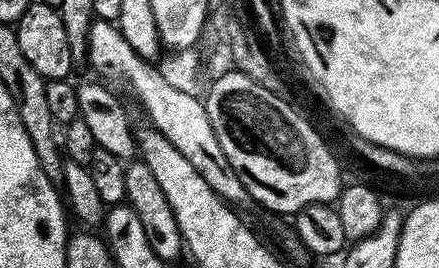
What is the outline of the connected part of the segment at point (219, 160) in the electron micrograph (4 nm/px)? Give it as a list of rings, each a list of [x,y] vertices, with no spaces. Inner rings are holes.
[[[96,19],[91,23],[88,31],[89,61],[91,67],[99,73],[95,73],[99,78],[119,77],[120,80],[126,81],[127,87],[134,92],[135,99],[146,108],[146,113],[150,116],[151,123],[154,124],[151,126],[160,135],[164,135],[164,139],[172,142],[176,147],[176,151],[180,151],[180,155],[184,155],[184,159],[188,159],[188,163],[192,163],[192,167],[196,167],[196,171],[200,171],[200,175],[204,175],[208,187],[212,191],[216,191],[218,197],[221,197],[223,201],[234,207],[238,207],[242,200],[244,202],[247,200],[248,194],[244,183],[240,179],[240,175],[236,175],[232,163],[228,163],[228,155],[224,155],[224,147],[220,147],[220,139],[216,139],[216,131],[212,131],[212,119],[208,119],[206,102],[201,96],[196,97],[193,92],[183,92],[178,88],[173,88],[164,79],[164,75],[154,61],[145,61],[143,57],[136,55],[136,51],[132,51],[132,46],[128,44],[128,39],[124,39],[124,35],[118,29],[117,24],[112,21]]]

